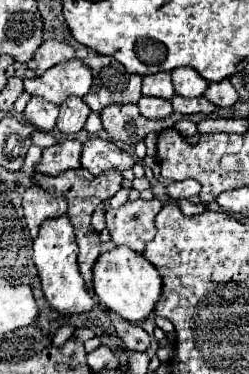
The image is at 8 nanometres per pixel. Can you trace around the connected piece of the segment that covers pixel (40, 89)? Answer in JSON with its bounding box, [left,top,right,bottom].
[24,59,92,105]

